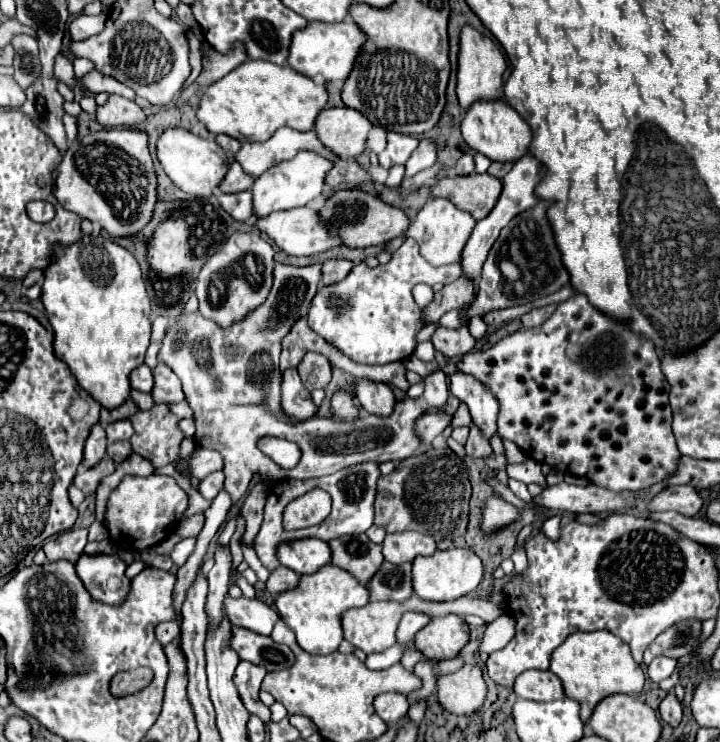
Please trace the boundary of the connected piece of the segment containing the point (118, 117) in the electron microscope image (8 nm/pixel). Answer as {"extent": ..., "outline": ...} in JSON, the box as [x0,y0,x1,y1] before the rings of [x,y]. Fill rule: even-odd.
{"extent":[97,94,145,128],"outline":[[[117,94],[109,96],[109,100],[97,108],[97,122],[105,128],[113,126],[137,126],[145,118],[143,110],[127,98]]]}

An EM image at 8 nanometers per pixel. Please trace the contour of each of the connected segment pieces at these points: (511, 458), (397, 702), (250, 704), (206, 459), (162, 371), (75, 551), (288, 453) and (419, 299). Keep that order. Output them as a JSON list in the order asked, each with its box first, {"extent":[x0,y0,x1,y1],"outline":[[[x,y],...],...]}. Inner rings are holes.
[{"extent":[503,440,527,462],"outline":[[[503,440],[503,446],[505,446],[505,456],[507,456],[507,462],[523,462],[527,456],[519,450],[517,444],[513,444],[511,440]]]},{"extent":[375,692,409,724],"outline":[[[387,692],[387,694],[377,696],[375,710],[387,724],[397,724],[397,720],[401,720],[401,716],[407,714],[409,704],[407,704],[407,698],[403,694]]]},{"extent":[233,662,271,724],"outline":[[[239,662],[237,670],[235,670],[235,676],[233,676],[233,682],[237,686],[237,692],[239,692],[245,708],[251,714],[259,716],[265,724],[269,724],[271,712],[259,700],[261,680],[263,680],[265,674],[267,674],[267,670],[261,668],[261,666],[255,666],[255,664],[249,664],[249,662]]]},{"extent":[175,450,223,480],"outline":[[[199,450],[193,458],[185,458],[179,464],[175,464],[175,468],[181,468],[181,466],[187,466],[193,472],[193,476],[201,480],[211,472],[223,470],[223,456],[213,450],[203,450],[203,452]]]},{"extent":[151,364,183,404],"outline":[[[157,364],[155,370],[155,388],[151,392],[153,400],[157,404],[173,404],[183,400],[183,390],[181,390],[181,380],[173,370],[169,370],[167,364]]]},{"extent":[43,530,87,564],"outline":[[[69,530],[69,532],[57,534],[55,538],[45,540],[43,552],[47,554],[49,562],[69,560],[75,564],[83,554],[85,544],[87,544],[87,530]]]},{"extent":[257,436,301,469],"outline":[[[265,436],[265,438],[261,438],[257,444],[261,446],[261,450],[263,450],[271,460],[275,460],[277,464],[285,469],[295,467],[301,458],[299,446],[283,440],[283,438]]]},{"extent":[415,286,433,310],"outline":[[[415,286],[415,302],[423,310],[433,300],[433,290],[429,286]]]}]

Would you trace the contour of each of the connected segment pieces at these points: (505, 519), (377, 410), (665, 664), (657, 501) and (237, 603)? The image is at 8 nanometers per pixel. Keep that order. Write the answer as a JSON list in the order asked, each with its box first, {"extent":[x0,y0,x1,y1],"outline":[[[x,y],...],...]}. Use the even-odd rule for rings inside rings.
[{"extent":[479,494,521,536],"outline":[[[493,494],[483,504],[479,530],[483,532],[483,536],[493,536],[499,530],[503,530],[503,528],[507,528],[507,526],[511,526],[511,524],[515,524],[519,520],[521,520],[519,510],[513,504],[505,502],[503,498]]]},{"extent":[353,378,395,416],"outline":[[[355,378],[353,392],[363,410],[377,416],[389,416],[395,404],[395,394],[389,384],[373,382],[369,378]]]},{"extent":[647,656,677,682],"outline":[[[657,656],[657,658],[649,664],[647,674],[649,674],[649,678],[651,678],[653,682],[661,682],[661,680],[665,680],[665,678],[669,678],[669,676],[673,674],[675,666],[677,666],[677,660],[669,660],[669,658],[665,658],[665,656]]]},{"extent":[647,486,703,516],"outline":[[[677,486],[677,488],[665,488],[665,492],[659,492],[647,504],[647,510],[649,512],[675,510],[683,516],[695,516],[701,506],[703,506],[703,500],[693,486]]]},{"extent":[223,596,279,636],"outline":[[[245,596],[241,598],[225,598],[223,604],[223,614],[227,616],[227,620],[235,626],[243,626],[249,628],[257,634],[265,634],[269,636],[275,622],[279,620],[277,612],[271,610],[267,604],[263,604],[261,600],[249,600]]]}]

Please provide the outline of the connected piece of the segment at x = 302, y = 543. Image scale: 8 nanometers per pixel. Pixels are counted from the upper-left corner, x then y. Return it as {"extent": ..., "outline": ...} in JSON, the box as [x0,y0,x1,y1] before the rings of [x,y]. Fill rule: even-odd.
{"extent":[277,538,331,574],"outline":[[[305,538],[281,544],[281,548],[277,548],[277,560],[297,574],[313,574],[331,562],[331,550],[323,540]]]}

